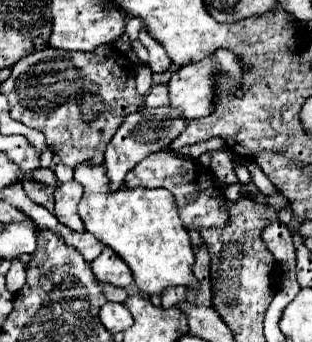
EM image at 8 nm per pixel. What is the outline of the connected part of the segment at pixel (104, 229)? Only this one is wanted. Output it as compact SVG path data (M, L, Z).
M81 164L75 168L75 180L83 184L85 194L79 202L79 216L85 228L101 240L105 246L113 248L131 268L133 282L147 294L163 294L171 286L185 286L197 290L197 278L193 274L195 254L191 240L183 222L177 214L173 196L165 188L121 188L117 192L109 190L105 182L103 166Z

